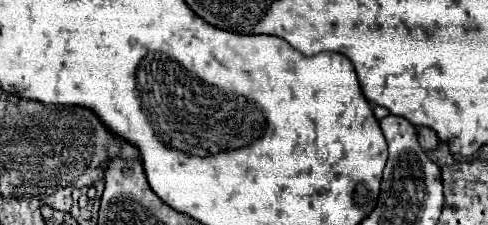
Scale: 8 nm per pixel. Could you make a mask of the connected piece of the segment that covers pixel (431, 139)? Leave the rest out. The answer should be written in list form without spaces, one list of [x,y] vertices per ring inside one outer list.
[[[417,128],[417,140],[419,140],[419,146],[423,150],[433,150],[437,146],[437,142],[439,142],[435,132],[429,130],[429,128]]]

